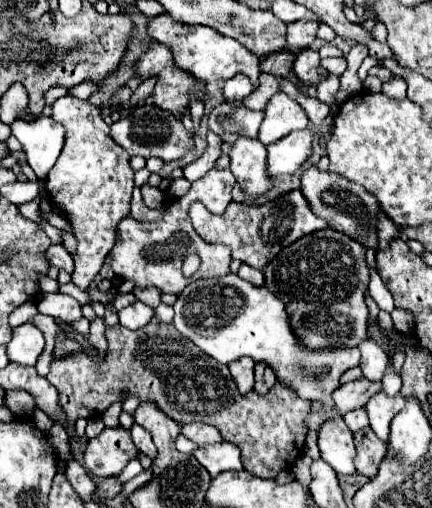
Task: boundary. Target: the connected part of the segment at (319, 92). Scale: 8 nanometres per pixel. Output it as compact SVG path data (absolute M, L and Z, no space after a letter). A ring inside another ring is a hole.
M330 74L326 80L322 80L322 82L318 82L318 84L308 84L308 86L314 86L314 88L316 88L316 96L318 96L324 104L330 106L332 100L334 100L336 90L338 90L338 86L340 86L340 80L338 80L338 76Z

